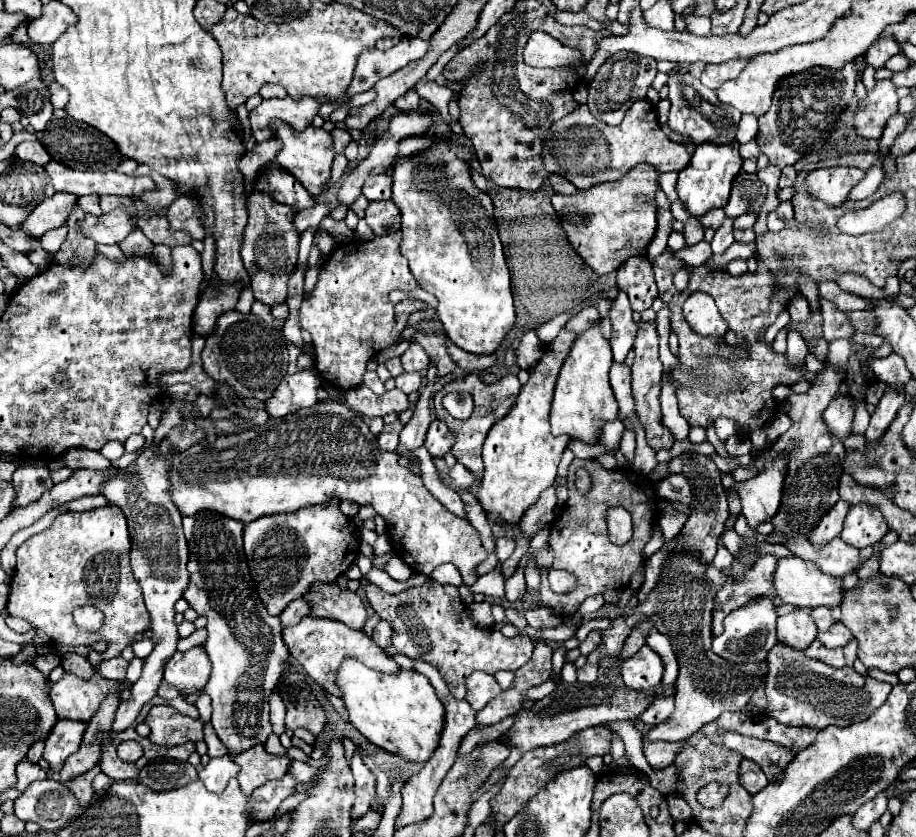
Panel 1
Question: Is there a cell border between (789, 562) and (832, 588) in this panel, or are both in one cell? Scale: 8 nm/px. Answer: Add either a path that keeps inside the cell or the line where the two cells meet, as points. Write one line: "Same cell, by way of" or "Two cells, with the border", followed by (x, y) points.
Same cell, by way of (809, 585)

